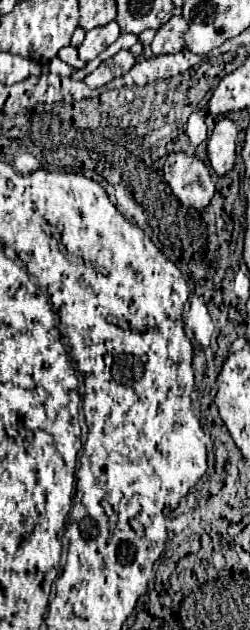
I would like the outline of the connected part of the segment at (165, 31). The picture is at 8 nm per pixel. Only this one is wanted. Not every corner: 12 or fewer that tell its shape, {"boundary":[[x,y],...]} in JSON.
{"boundary":[[182,16],[162,24],[152,40],[152,52],[184,50],[188,24]]}

